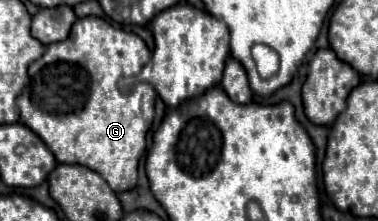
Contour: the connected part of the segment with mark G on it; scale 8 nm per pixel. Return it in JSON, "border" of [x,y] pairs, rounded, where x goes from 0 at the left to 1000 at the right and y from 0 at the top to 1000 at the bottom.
{"border":[[[265,77],[206,86],[185,131],[175,186],[138,195],[132,213],[122,213],[116,249],[79,294],[74,385],[42,448],[53,557],[79,575],[122,647],[122,665],[132,665],[153,738],[238,756],[280,810],[296,864],[339,864],[360,837],[365,810],[365,729],[386,674],[386,602],[407,538],[413,412],[392,376],[376,376],[360,394],[354,421],[317,430],[307,367],[323,348],[365,339],[392,285],[392,267],[397,231],[365,158],[307,131]]]}

